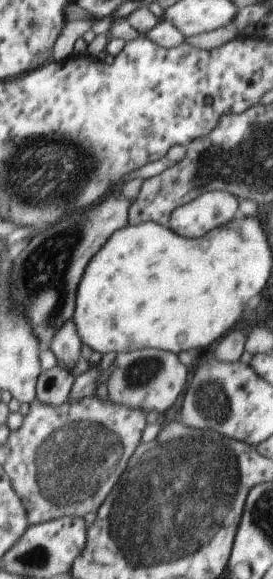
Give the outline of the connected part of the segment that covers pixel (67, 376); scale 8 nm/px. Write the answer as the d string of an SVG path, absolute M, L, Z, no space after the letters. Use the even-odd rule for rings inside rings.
M67 367L41 371L36 386L36 400L49 406L60 406L68 400L75 376Z

